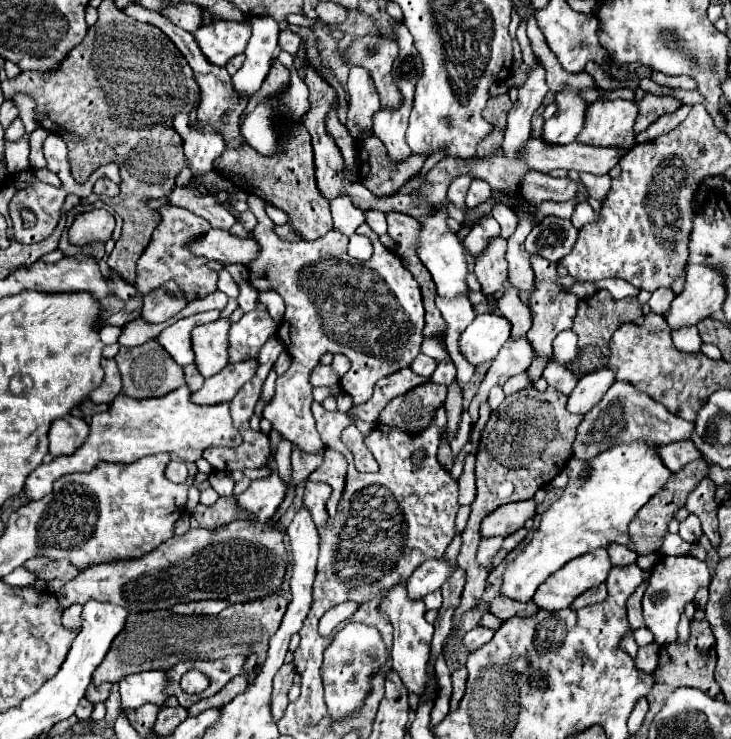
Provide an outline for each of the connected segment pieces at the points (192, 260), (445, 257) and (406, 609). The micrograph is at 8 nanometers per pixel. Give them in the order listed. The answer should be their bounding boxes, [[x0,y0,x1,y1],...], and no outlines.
[[136,205,218,301],[418,203,470,299],[380,583,434,693]]

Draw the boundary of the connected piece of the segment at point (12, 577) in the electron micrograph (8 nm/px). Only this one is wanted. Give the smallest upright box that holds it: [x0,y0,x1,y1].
[4,567,36,587]

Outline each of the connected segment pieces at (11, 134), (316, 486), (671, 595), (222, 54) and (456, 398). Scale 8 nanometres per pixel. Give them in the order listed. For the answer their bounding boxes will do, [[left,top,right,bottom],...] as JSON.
[[6,119,26,141],[304,481,332,527],[642,555,710,645],[194,19,250,65],[445,379,463,442]]

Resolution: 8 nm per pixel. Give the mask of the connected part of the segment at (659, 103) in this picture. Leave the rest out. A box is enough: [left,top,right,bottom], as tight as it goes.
[634,93,680,133]

